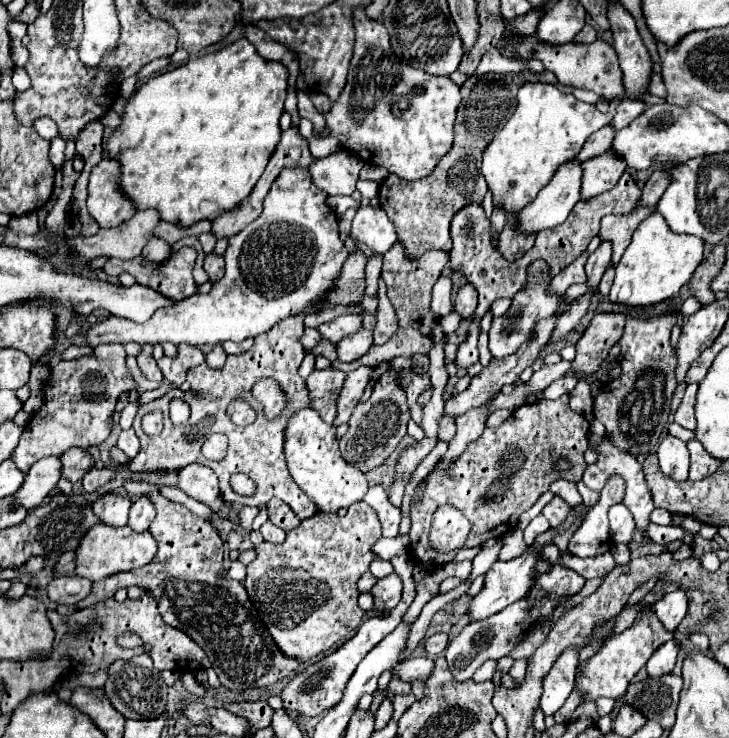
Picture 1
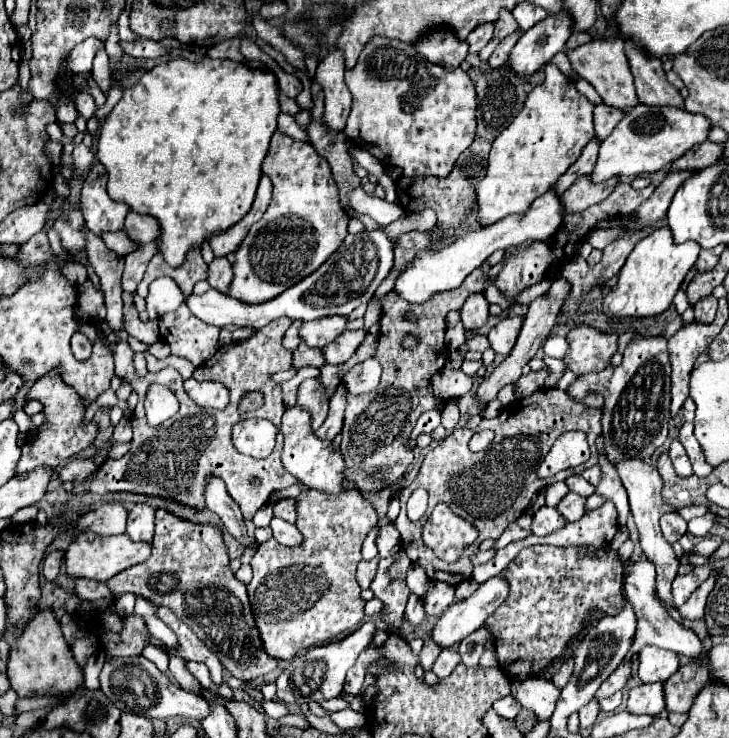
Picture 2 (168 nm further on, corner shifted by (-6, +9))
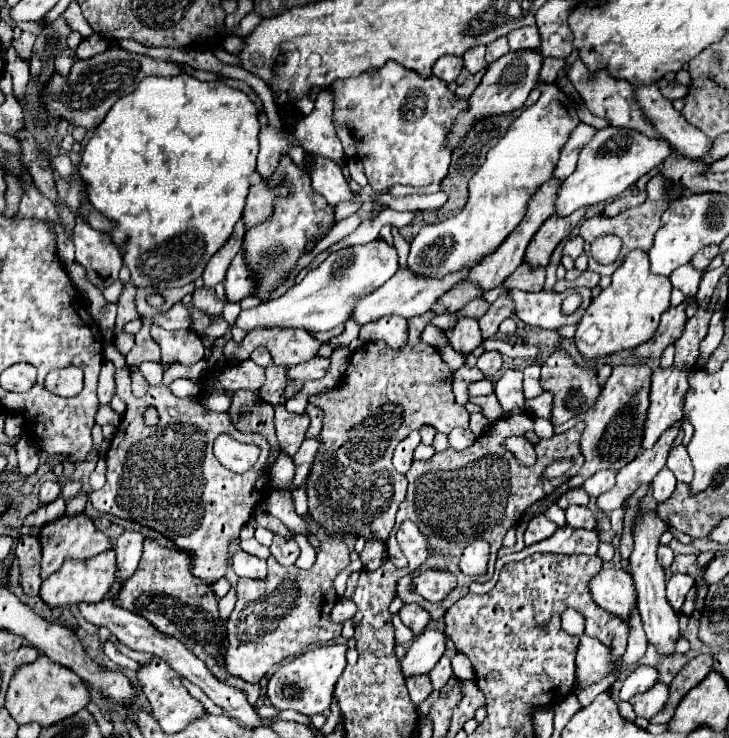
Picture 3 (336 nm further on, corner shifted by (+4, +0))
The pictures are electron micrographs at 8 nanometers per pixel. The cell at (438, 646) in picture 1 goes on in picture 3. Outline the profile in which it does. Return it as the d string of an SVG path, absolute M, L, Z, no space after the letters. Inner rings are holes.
M412 676L412 680L406 680L406 688L414 706L424 702L434 692L428 676Z

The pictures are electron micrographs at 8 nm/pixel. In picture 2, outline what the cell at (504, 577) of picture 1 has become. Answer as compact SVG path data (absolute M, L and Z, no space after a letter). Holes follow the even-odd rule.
M496 575L496 577L492 577L492 579L484 581L484 583L480 583L478 589L476 589L468 599L452 603L452 605L442 613L442 617L440 617L438 623L434 625L434 631L432 631L430 637L432 637L438 645L442 645L442 647L450 647L450 645L460 643L466 635L470 635L472 631L476 631L476 629L506 601L508 593L510 593L510 583L508 583L508 579L506 579L504 575Z

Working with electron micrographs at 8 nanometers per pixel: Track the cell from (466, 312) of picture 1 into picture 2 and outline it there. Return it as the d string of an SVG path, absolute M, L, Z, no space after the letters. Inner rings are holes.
M472 293L466 303L460 309L462 315L462 325L464 329L480 329L482 325L486 325L488 319L488 301L484 299L482 293Z

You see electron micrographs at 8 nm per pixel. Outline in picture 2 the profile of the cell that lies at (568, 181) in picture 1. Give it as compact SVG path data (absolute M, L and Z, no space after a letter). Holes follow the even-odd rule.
M550 187L524 213L514 213L480 231L470 231L470 233L458 235L452 245L448 245L440 251L420 251L416 255L414 263L410 263L410 267L396 279L394 289L410 303L424 303L436 291L448 291L448 289L460 287L462 281L466 279L466 275L472 273L476 267L480 267L482 261L486 257L490 257L496 249L508 249L512 245L520 245L524 241L550 239L554 235L554 231L558 231L558 227L562 225L562 217L564 217L564 213L562 213L560 195L554 191L554 187Z

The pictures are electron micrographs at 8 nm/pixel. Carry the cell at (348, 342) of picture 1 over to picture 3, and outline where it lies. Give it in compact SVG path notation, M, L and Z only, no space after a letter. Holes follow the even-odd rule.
M314 356L312 360L308 360L308 362L304 362L304 364L296 364L296 366L288 368L286 374L288 374L290 380L300 380L300 382L304 382L304 380L314 380L314 378L322 378L322 376L326 374L328 364L330 364L328 358L318 358L318 356Z

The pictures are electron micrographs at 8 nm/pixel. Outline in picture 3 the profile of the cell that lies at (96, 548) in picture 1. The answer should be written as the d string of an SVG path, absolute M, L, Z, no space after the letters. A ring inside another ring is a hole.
M114 550L102 552L100 556L94 556L92 560L84 560L84 562L66 560L56 574L52 574L50 578L46 578L42 582L40 598L50 608L68 608L68 606L76 606L80 602L94 604L94 602L100 602L106 596L106 592L114 584L114 580L116 580L116 556L114 556Z

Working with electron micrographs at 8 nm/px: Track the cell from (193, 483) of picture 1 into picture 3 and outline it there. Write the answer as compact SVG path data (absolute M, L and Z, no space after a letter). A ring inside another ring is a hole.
M238 550L232 556L232 568L238 576L246 576L246 578L256 578L262 580L266 578L266 560L260 560L256 556L246 554L244 550Z

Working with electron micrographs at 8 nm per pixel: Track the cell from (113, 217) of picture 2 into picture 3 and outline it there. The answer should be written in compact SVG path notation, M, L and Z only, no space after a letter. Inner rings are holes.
M80 216L74 226L74 244L76 244L76 262L84 266L86 278L98 288L104 290L118 280L122 268L120 250L112 244L110 236L90 228Z

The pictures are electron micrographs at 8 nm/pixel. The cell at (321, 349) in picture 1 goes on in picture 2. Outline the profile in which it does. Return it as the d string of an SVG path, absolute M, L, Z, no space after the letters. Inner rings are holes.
M304 341L298 345L298 349L294 351L294 367L300 369L300 367L306 367L306 365L316 365L316 367L322 367L326 363L324 359L324 353L322 349L318 347L308 347Z

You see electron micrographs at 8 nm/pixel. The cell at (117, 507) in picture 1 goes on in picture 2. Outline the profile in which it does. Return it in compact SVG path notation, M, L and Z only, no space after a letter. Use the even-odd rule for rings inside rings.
M102 503L92 513L76 521L76 529L94 531L98 535L118 535L126 531L128 511L120 503Z

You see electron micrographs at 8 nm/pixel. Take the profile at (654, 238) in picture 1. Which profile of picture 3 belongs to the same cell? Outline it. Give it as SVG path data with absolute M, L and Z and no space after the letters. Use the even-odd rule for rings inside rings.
M630 252L628 260L612 274L612 284L592 300L576 326L574 340L584 362L594 362L596 358L612 356L648 342L656 334L660 316L670 308L670 290L672 284L668 278L652 276L646 252Z

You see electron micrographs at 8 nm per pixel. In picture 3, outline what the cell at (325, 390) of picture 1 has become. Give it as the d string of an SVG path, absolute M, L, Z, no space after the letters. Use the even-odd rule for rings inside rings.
M284 406L274 408L274 426L276 426L276 438L280 442L280 450L286 456L294 456L296 450L300 448L300 444L304 442L304 432L308 430L310 418L286 412Z

